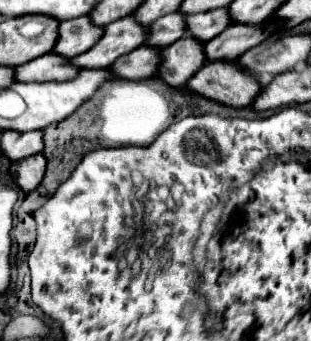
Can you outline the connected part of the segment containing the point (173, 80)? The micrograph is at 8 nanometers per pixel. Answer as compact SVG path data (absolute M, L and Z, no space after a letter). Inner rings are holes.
M184 36L162 50L162 66L156 76L168 80L172 86L184 86L206 62L204 42L194 36Z

